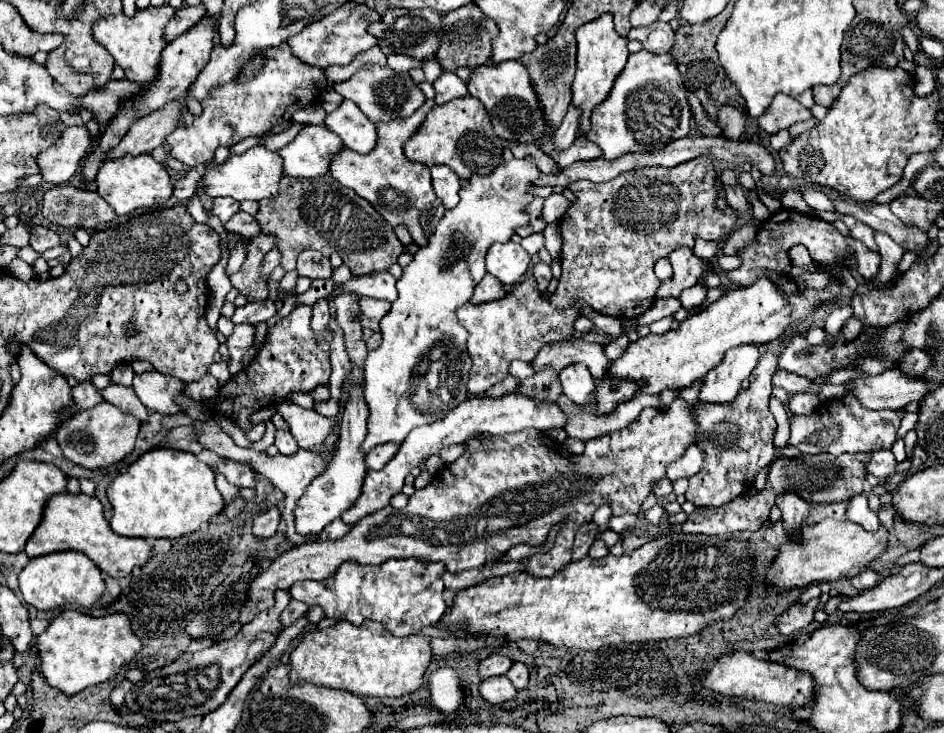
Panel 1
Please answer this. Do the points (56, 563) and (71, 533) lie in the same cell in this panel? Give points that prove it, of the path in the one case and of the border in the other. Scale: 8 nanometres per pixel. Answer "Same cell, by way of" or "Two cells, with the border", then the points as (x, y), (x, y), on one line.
Two cells, with the border (29, 559), (58, 553), (58, 551), (79, 551), (87, 555), (105, 576)

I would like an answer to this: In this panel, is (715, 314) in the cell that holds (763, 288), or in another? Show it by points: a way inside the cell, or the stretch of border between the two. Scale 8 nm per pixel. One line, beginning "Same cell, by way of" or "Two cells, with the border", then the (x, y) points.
Same cell, by way of (728, 326)

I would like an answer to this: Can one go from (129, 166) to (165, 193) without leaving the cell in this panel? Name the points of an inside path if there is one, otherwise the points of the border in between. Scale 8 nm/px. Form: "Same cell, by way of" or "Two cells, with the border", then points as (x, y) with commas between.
Same cell, by way of (145, 190)

